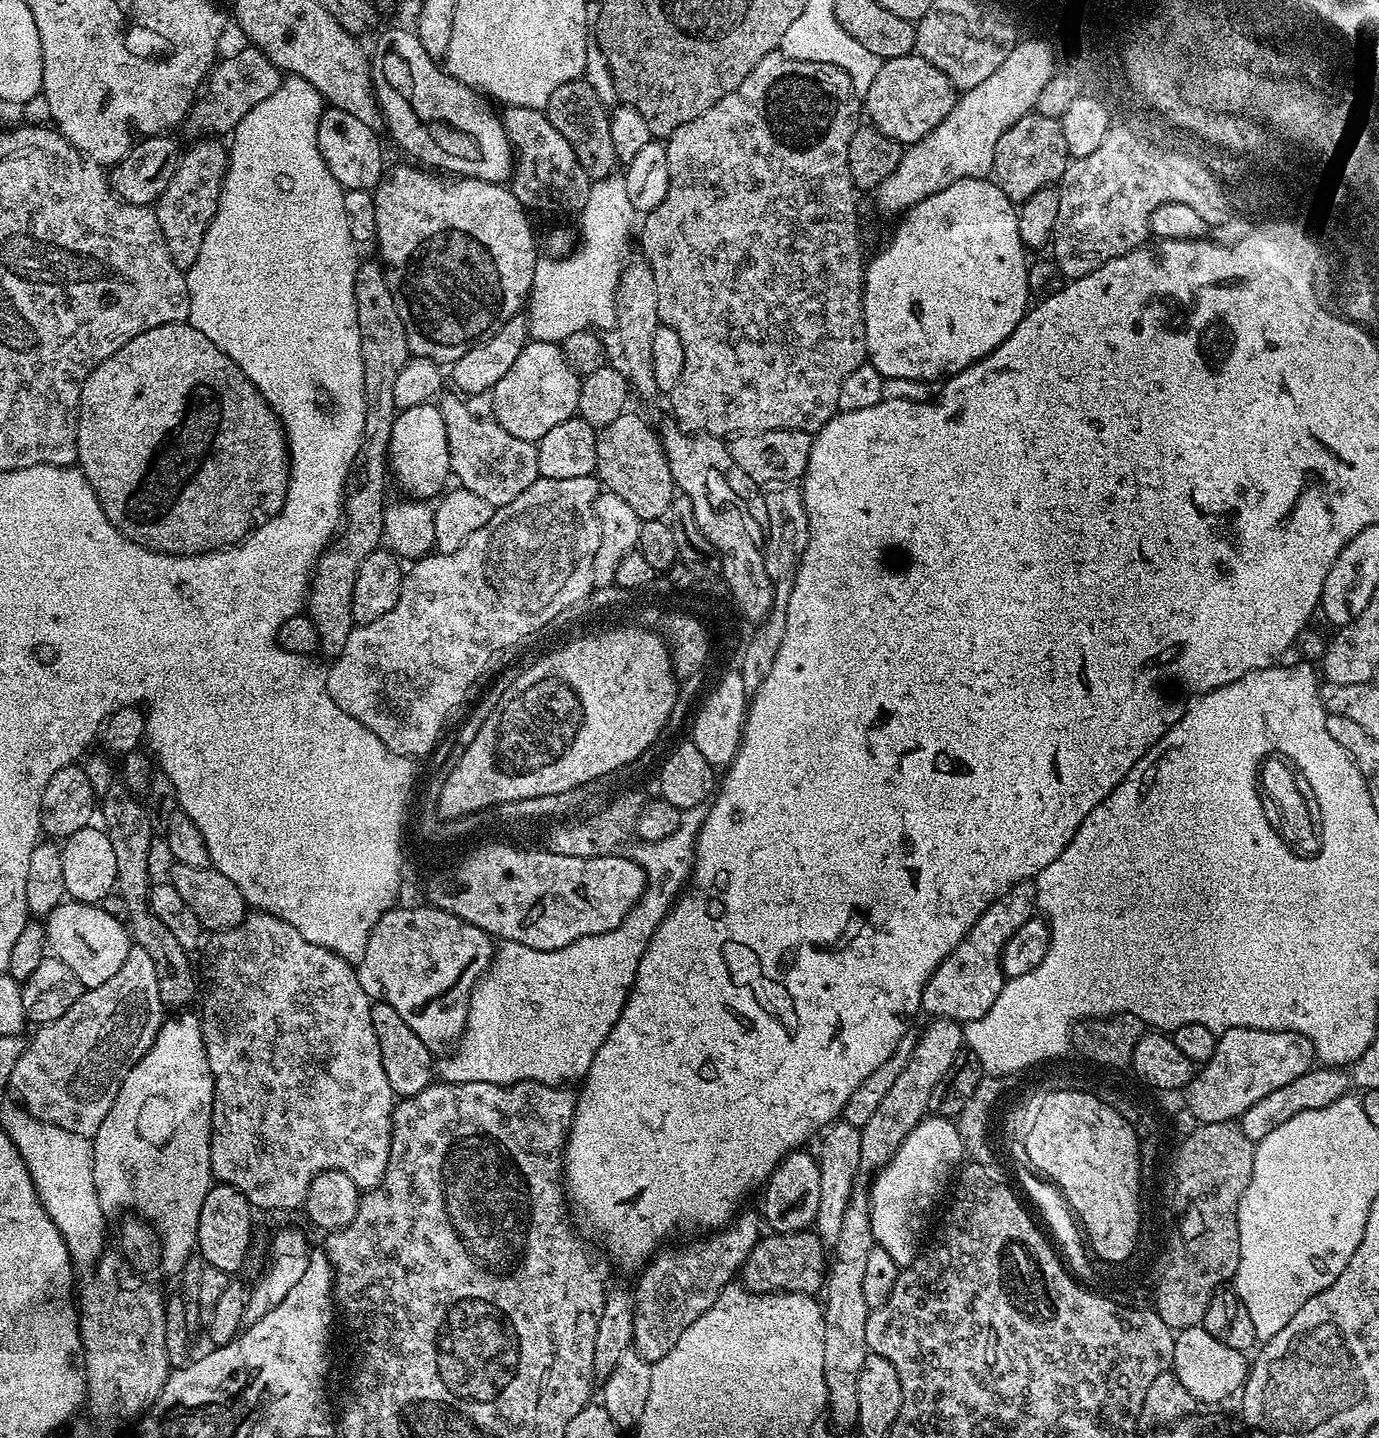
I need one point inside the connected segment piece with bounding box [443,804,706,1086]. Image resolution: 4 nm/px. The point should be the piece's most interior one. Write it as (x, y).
(534, 1015)

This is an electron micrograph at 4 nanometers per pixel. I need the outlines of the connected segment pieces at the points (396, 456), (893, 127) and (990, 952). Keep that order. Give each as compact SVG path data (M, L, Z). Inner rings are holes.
M435 403L419 404L397 411L394 434L390 434L388 462L395 483L397 480L408 491L405 493L409 497L428 500L439 497L445 491L444 483L450 480L454 465L448 449L446 422L442 422L442 414Z
M919 54L890 58L881 63L874 82L870 82L870 90L863 97L862 104L871 127L877 128L886 138L896 140L902 146L907 146L926 138L958 99L957 89L953 88L950 78L938 70L926 58Z
M1032 880L1018 882L1001 894L978 918L978 922L974 922L966 938L962 938L962 942L958 942L952 953L937 966L934 974L930 974L922 990L921 1009L925 1013L928 1011L929 1017L955 1020L961 1026L982 1018L982 1014L994 1006L1006 979L1000 965L1006 942L1010 942L1014 930L1033 919L1036 911L1036 885Z

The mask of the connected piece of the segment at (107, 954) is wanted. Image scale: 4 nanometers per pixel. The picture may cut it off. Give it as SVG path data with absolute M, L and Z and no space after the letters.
M66 900L44 920L45 941L51 955L69 966L85 989L97 988L112 978L132 947L125 923L108 914L101 905Z

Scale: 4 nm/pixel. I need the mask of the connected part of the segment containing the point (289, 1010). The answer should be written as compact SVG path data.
M252 910L245 915L244 921L238 926L227 928L221 932L213 932L207 937L206 943L203 945L204 952L204 976L202 972L202 1000L204 996L204 1009L199 1009L198 1015L200 1025L202 1026L202 1034L204 1035L204 1045L206 1046L206 1058L210 1062L210 1074L214 1078L214 1106L212 1107L212 1153L210 1154L210 1162L212 1163L212 1175L219 1183L234 1186L242 1193L253 1209L260 1208L296 1208L299 1209L303 1205L306 1194L310 1190L310 1182L314 1182L314 1178L319 1172L326 1170L342 1170L342 1174L346 1174L350 1178L354 1178L354 1182L362 1190L369 1188L377 1188L382 1182L382 1178L386 1174L386 1166L390 1158L390 1142L392 1141L392 1110L394 1107L394 1093L390 1090L390 1082L386 1082L386 1070L382 1070L382 1050L378 1050L378 1034L374 1034L374 1026L370 1022L370 1010L373 1001L366 994L366 990L362 990L362 982L358 982L356 977L356 968L348 965L349 962L345 957L339 956L337 952L331 952L329 948L322 946L314 946L314 942L306 942L306 938L302 938L302 934L298 934L298 930L294 930L292 921L284 919L283 915L274 912L261 912Z

